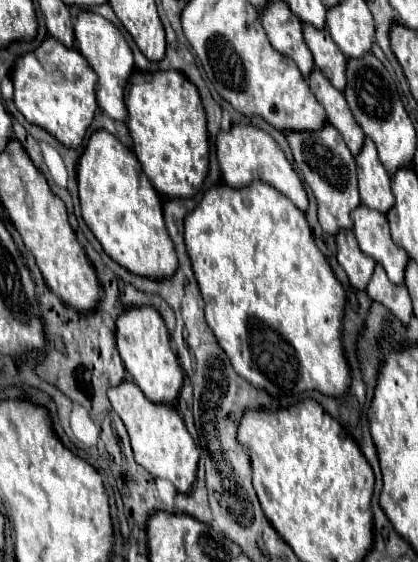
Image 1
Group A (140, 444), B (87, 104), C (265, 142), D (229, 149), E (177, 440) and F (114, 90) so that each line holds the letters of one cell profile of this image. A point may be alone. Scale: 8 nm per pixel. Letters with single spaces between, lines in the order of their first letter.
A E
B
C D
F

